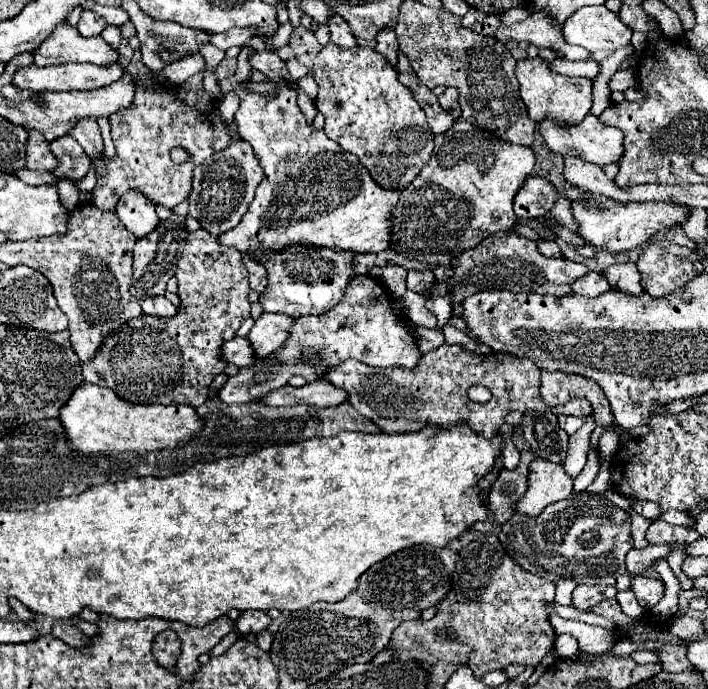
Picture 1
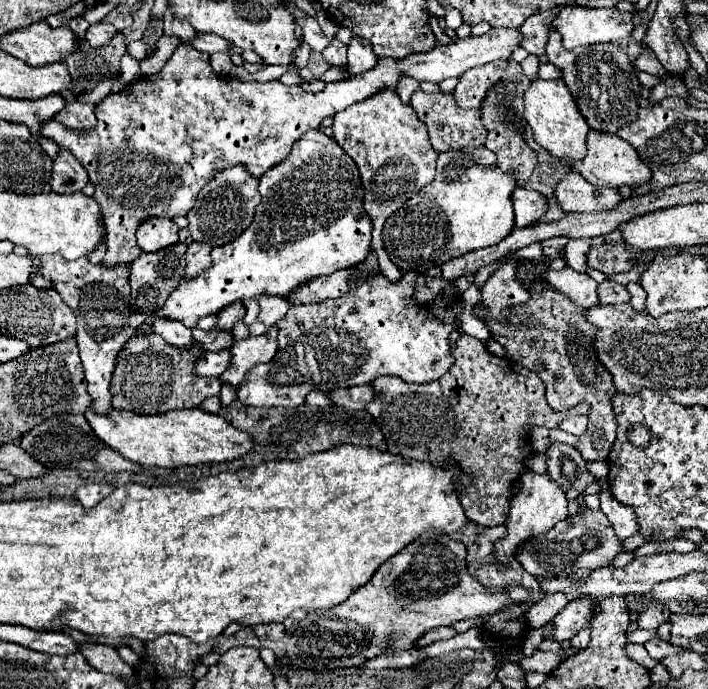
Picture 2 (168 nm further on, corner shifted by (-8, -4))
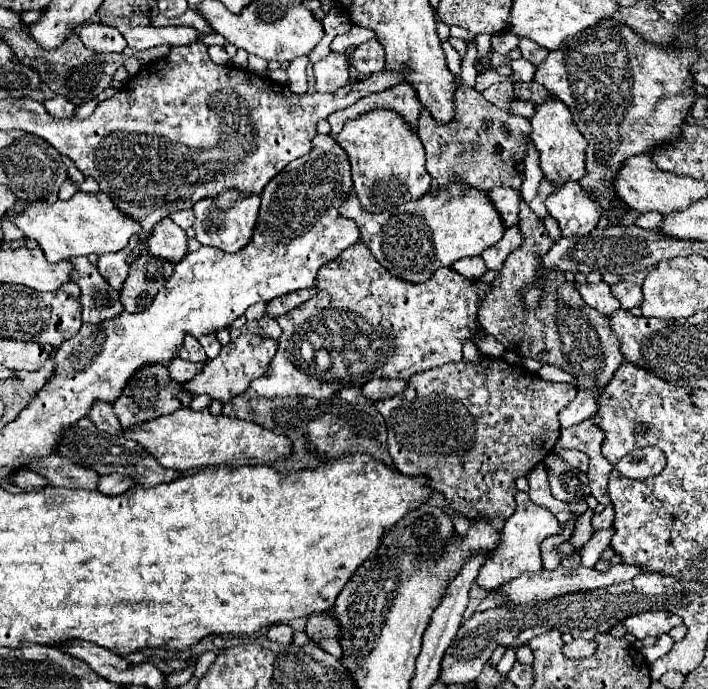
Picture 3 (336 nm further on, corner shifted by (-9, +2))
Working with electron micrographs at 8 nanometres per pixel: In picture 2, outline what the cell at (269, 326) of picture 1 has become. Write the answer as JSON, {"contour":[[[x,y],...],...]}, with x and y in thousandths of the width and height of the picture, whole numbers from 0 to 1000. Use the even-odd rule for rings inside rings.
{"contour":[[[384,473],[373,488],[362,488],[362,491],[350,488],[345,493],[333,493],[325,502],[325,514],[328,514],[325,534],[311,546],[314,557],[325,557],[333,563],[356,531],[367,525],[381,525],[393,505],[390,485],[393,485],[393,476]]]}

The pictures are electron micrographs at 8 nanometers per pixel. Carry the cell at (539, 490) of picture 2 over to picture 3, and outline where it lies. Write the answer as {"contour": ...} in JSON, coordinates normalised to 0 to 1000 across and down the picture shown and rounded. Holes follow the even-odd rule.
{"contour":[[[730,714],[727,717],[727,726],[730,726],[730,740],[713,758],[713,763],[708,769],[708,787],[705,787],[705,792],[682,816],[682,821],[677,827],[677,836],[674,836],[674,845],[685,856],[696,856],[696,853],[708,851],[710,845],[733,836],[736,830],[761,830],[767,824],[761,790],[773,778],[781,778],[781,775],[795,772],[795,763],[787,758],[787,752],[781,752],[781,746],[775,746],[775,740],[770,740],[767,734],[758,734],[753,729],[742,731],[742,714]]]}

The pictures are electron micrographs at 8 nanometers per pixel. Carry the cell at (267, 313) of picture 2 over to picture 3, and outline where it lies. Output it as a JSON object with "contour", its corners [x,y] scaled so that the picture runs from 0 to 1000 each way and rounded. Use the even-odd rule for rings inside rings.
{"contour":[[[371,459],[371,462],[366,462],[366,485],[369,485],[369,488],[380,488],[380,491],[386,491],[386,493],[394,493],[397,476],[394,476],[394,470],[391,470],[388,462]]]}

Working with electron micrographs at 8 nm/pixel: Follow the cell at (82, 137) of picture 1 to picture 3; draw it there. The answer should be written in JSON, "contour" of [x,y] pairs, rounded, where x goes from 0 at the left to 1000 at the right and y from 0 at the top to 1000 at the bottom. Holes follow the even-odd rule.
{"contour":[[[78,139],[72,145],[64,148],[64,157],[72,168],[81,168],[81,171],[97,171],[97,168],[106,168],[106,157],[95,142],[86,142],[86,139]]]}

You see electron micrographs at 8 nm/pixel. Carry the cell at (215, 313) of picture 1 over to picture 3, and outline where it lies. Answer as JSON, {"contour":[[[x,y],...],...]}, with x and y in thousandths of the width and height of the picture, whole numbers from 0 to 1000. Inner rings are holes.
{"contour":[[[239,528],[202,531],[202,537],[194,537],[194,543],[188,543],[188,549],[182,549],[182,554],[177,557],[177,566],[171,569],[171,578],[165,578],[165,583],[160,583],[160,595],[174,621],[242,601],[253,592],[264,592],[273,581],[270,572],[258,572],[256,560],[261,560],[261,557],[244,554],[239,549]]]}

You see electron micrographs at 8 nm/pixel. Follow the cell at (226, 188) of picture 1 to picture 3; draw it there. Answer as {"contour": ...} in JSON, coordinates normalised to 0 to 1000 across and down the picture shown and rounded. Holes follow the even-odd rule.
{"contour":[[[318,276],[306,287],[287,287],[273,299],[275,308],[275,345],[287,357],[304,357],[315,366],[335,366],[346,354],[352,354],[363,308],[366,308],[366,284],[340,282],[340,276]]]}

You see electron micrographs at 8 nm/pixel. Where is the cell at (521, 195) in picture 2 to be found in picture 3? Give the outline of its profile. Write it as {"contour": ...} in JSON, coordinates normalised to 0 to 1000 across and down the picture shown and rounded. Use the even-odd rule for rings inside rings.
{"contour":[[[696,273],[691,276],[691,287],[699,296],[699,302],[705,305],[710,322],[716,331],[730,325],[730,308],[733,308],[733,296],[736,296],[736,279],[725,276],[725,273]]]}

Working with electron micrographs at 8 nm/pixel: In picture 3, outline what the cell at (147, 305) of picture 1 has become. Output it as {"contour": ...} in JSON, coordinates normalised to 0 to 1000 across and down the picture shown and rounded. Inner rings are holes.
{"contour":[[[261,485],[261,496],[258,496],[256,508],[253,508],[253,520],[270,522],[270,525],[287,525],[287,522],[292,522],[292,514],[284,505],[278,491],[267,491],[267,485]]]}

